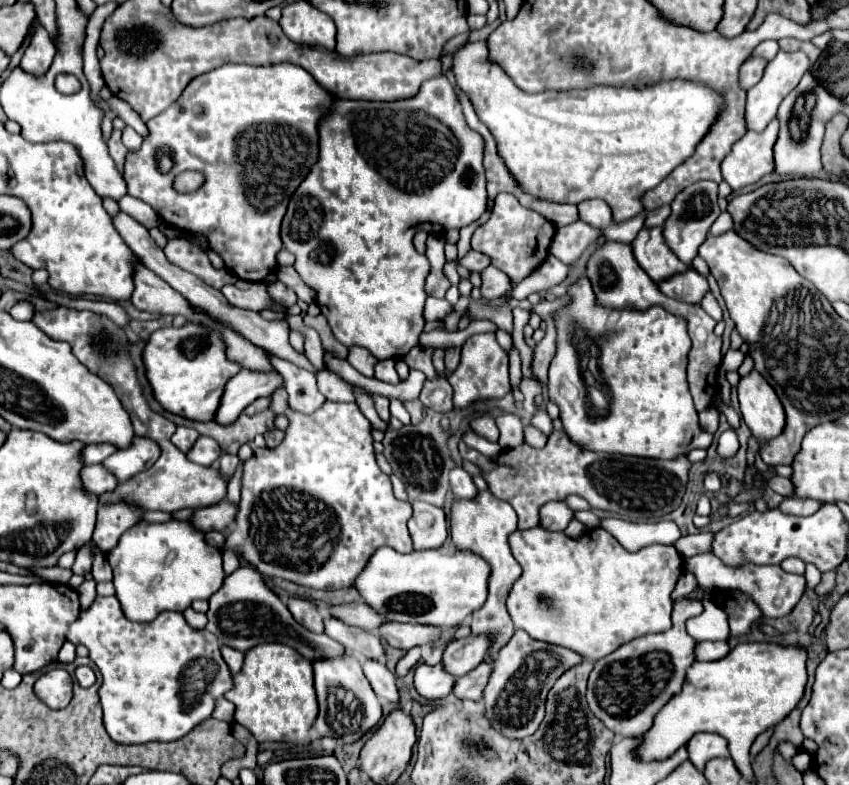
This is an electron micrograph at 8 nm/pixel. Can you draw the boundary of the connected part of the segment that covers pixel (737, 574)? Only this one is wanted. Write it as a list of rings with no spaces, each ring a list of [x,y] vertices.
[[[701,553],[685,559],[685,569],[697,575],[697,585],[701,589],[737,589],[753,599],[753,603],[763,611],[763,617],[785,617],[801,599],[805,591],[805,577],[783,571],[779,565],[755,565],[745,563],[739,567],[729,567],[711,553]]]

